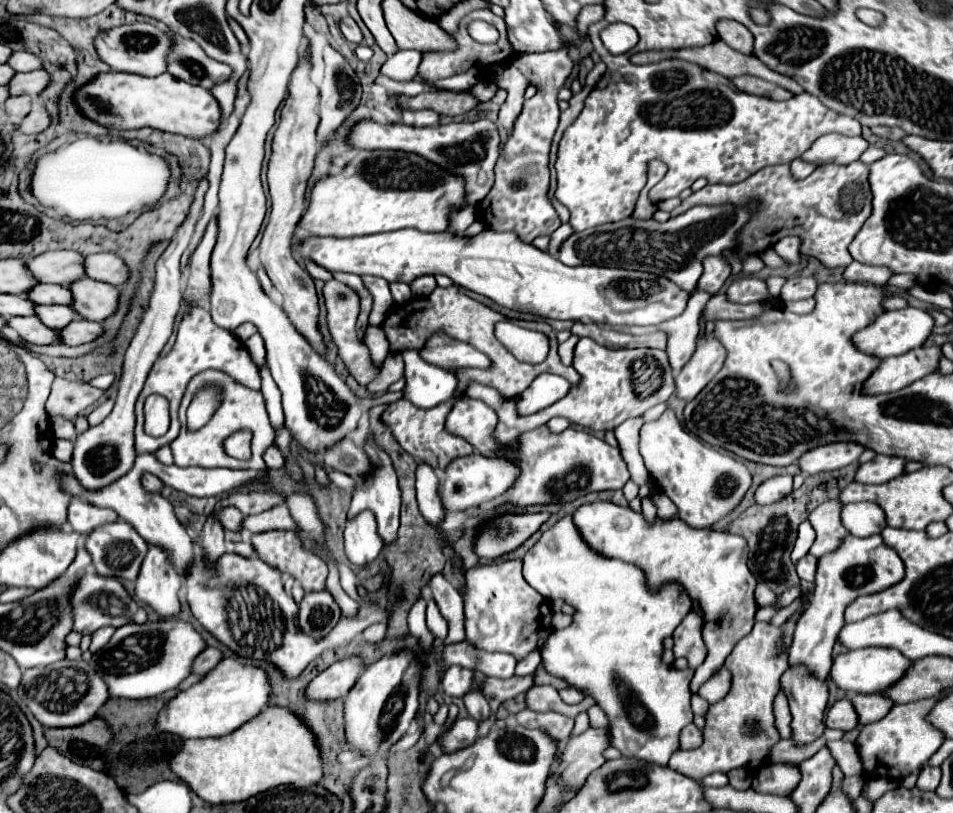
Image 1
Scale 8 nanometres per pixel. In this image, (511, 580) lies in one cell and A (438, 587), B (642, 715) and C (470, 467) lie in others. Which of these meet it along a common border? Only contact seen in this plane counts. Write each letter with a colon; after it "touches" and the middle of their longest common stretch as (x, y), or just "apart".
A: touches (463, 616)
B: touches (530, 585)
C: apart

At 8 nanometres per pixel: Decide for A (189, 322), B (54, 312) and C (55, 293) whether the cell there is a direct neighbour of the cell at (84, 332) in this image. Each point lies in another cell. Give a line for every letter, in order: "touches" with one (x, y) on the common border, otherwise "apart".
A: apart
B: touches (70, 323)
C: apart

